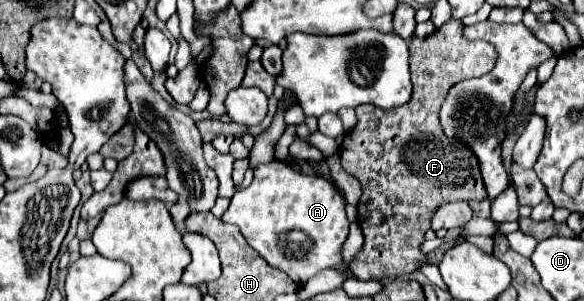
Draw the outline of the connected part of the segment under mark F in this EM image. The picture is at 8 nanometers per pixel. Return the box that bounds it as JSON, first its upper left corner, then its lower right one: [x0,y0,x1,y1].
[341,19,497,281]

